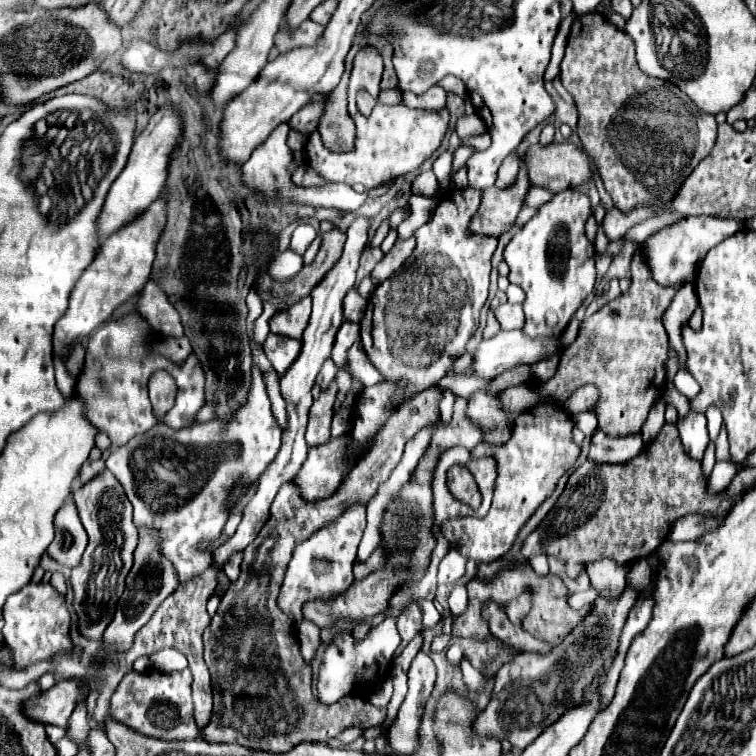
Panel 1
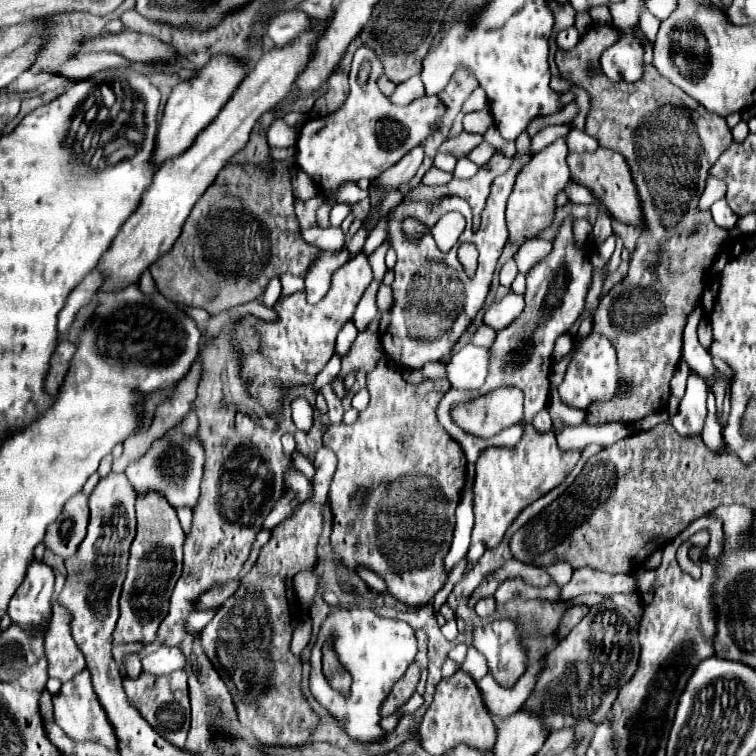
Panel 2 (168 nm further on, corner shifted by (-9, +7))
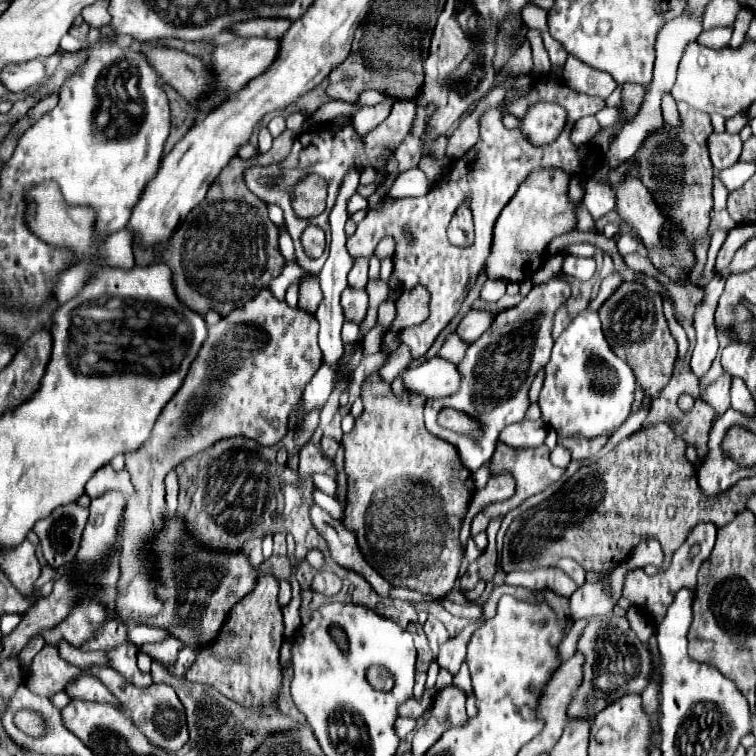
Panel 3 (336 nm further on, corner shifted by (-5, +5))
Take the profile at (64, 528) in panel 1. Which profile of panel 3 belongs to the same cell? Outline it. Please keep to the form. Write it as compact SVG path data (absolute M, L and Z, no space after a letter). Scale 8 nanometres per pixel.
M77 503L61 505L49 517L35 523L33 531L41 541L41 551L49 567L63 567L73 561L85 523L87 509Z

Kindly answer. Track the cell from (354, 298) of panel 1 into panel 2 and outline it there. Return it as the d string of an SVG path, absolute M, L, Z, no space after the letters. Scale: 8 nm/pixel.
M385 241L385 243L382 243L382 245L373 252L373 255L369 257L369 264L371 265L373 279L375 279L375 281L381 281L383 275L385 275L385 271L387 271L385 255L389 247L389 243Z

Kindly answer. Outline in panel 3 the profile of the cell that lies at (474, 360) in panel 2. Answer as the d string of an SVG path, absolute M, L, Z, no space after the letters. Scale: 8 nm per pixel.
M433 357L415 367L401 371L401 381L407 393L425 399L439 399L459 389L459 371L453 363Z

